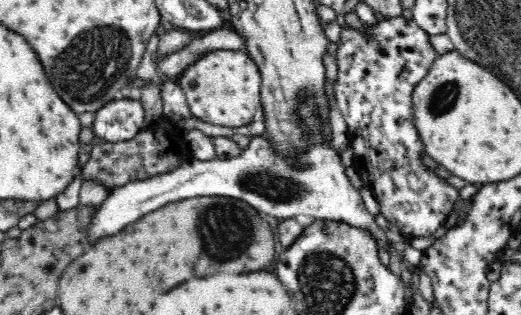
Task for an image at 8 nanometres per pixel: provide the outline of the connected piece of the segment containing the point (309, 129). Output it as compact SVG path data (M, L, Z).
M299 90L293 113L299 121L301 137L307 141L303 150L280 154L265 132L249 136L248 145L239 148L239 156L215 157L209 160L199 160L191 156L169 172L151 176L147 180L135 180L123 186L115 186L109 190L107 199L99 205L99 210L91 222L89 235L95 236L95 240L111 236L123 230L127 224L139 220L143 214L149 214L171 202L203 196L225 196L243 200L257 212L279 220L308 216L367 229L377 239L377 245L391 250L383 230L373 221L374 216L367 212L359 188L350 182L347 168L341 163L341 152L326 138L324 124L329 123L329 117L324 120L317 110L316 98L308 90Z

